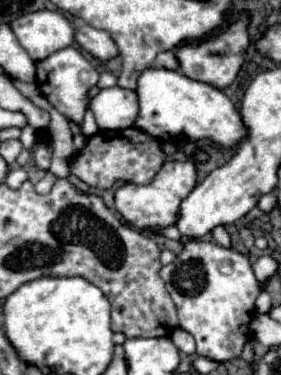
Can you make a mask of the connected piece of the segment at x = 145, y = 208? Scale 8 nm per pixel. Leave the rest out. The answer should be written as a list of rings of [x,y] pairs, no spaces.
[[[165,161],[149,187],[135,183],[125,183],[123,187],[119,187],[115,191],[115,209],[129,225],[133,225],[139,231],[149,227],[175,225],[177,207],[181,199],[185,199],[185,195],[195,187],[195,179],[197,179],[197,165],[193,161]]]

